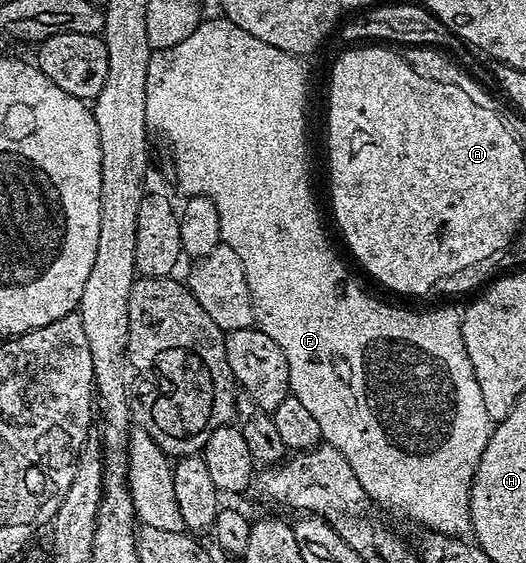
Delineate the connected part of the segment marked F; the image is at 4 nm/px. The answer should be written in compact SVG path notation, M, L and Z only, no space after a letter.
M203 19L198 28L192 30L192 34L188 34L188 38L184 38L184 42L177 42L176 45L162 51L151 51L148 62L148 86L146 87L146 127L150 129L151 133L158 135L159 132L170 143L170 156L174 159L174 180L178 183L179 190L183 192L183 197L207 196L216 206L216 214L220 214L222 243L232 246L232 250L236 250L236 254L240 254L240 262L244 262L244 274L248 278L248 290L252 294L254 323L262 329L264 334L268 334L268 338L272 338L272 342L276 342L276 346L280 346L280 350L284 350L284 358L288 362L290 395L300 398L300 403L315 416L316 422L320 425L323 441L332 445L336 450L340 450L340 454L344 454L344 458L348 458L348 466L352 466L352 470L356 470L356 478L360 478L360 486L364 486L364 490L370 495L375 505L381 506L383 509L385 509L384 507L395 508L396 511L403 512L408 519L423 524L423 529L431 532L442 532L445 536L459 538L469 537L472 532L470 527L470 491L472 490L474 475L482 461L484 446L488 446L492 421L488 418L488 410L484 410L484 397L480 394L480 385L476 383L476 374L472 370L472 362L468 358L468 350L464 346L462 312L454 308L434 308L431 312L413 312L410 308L397 308L394 304L385 304L384 301L369 296L356 281L350 280L349 270L338 261L338 256L334 253L334 248L330 245L325 230L322 229L322 216L317 212L318 204L314 201L313 190L310 189L310 164L306 161L306 72L302 69L303 61L297 56L290 55L289 52L276 50L276 46L268 46L268 42L260 42L260 38L252 38L252 34L248 34L248 30L240 30L240 26L236 26L231 20L217 19Z

